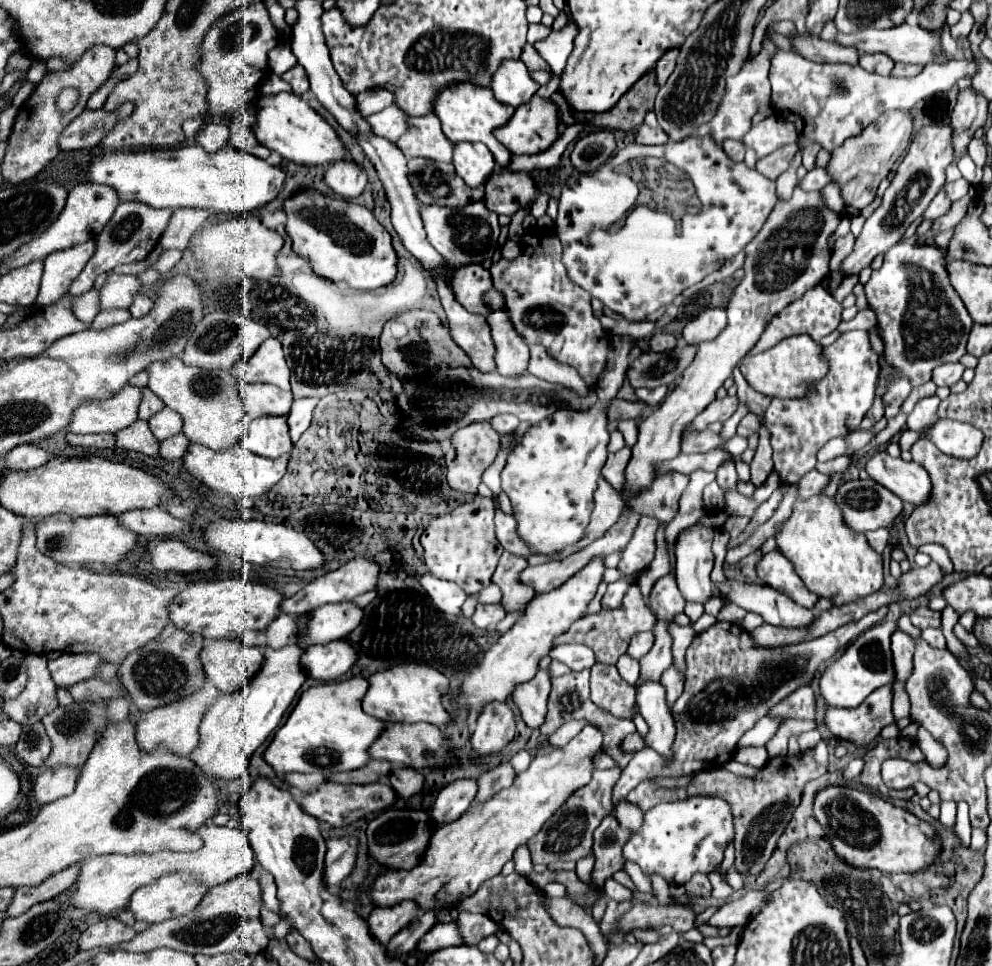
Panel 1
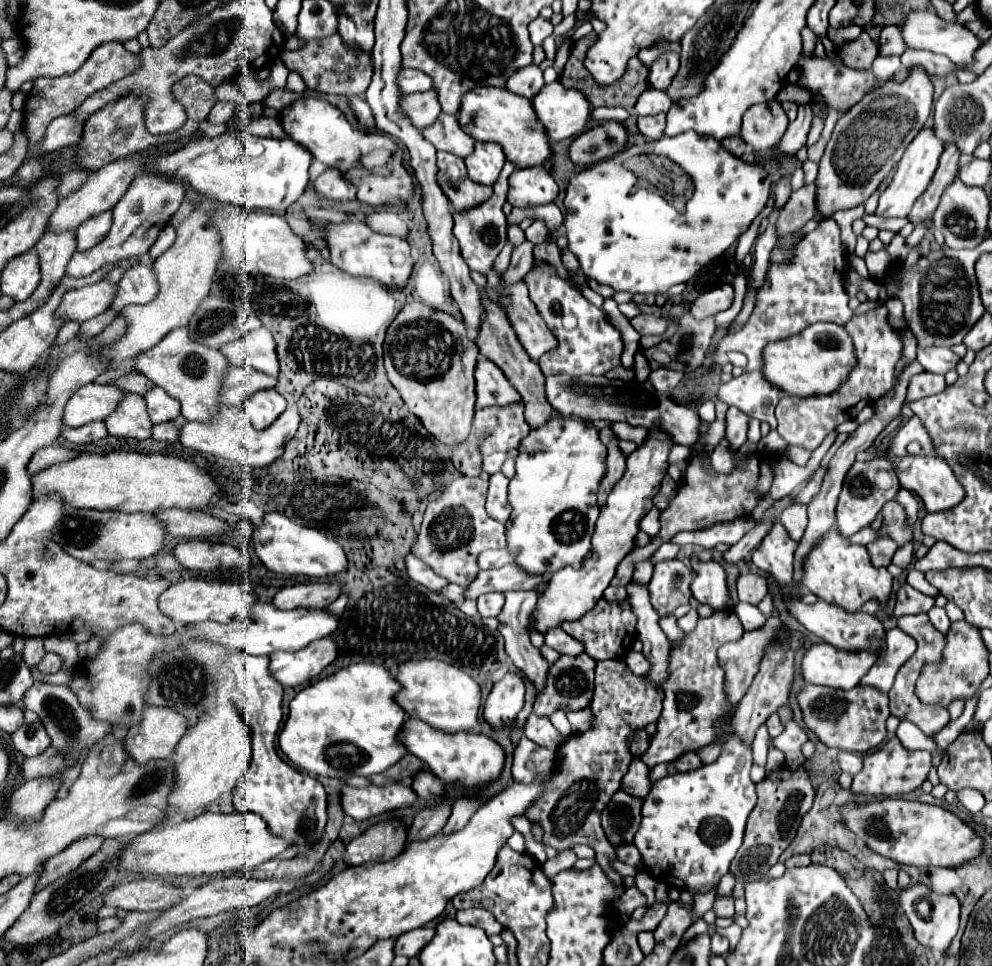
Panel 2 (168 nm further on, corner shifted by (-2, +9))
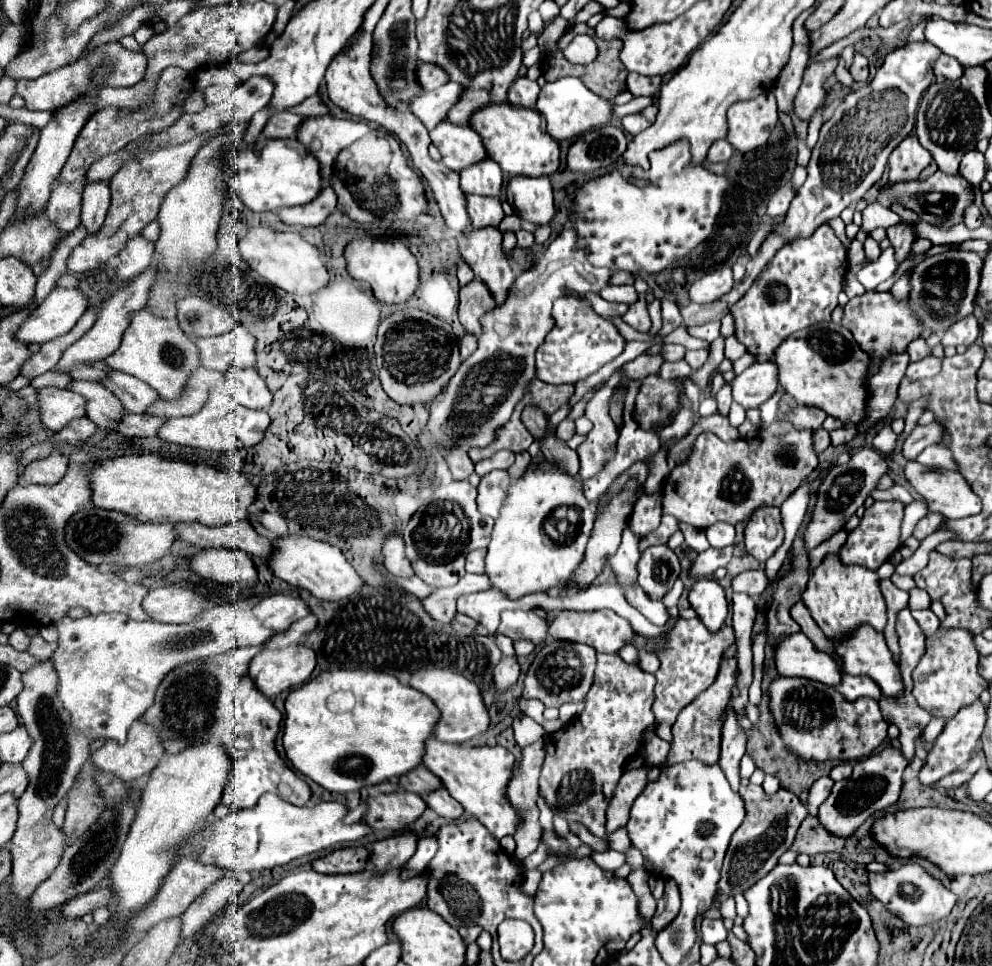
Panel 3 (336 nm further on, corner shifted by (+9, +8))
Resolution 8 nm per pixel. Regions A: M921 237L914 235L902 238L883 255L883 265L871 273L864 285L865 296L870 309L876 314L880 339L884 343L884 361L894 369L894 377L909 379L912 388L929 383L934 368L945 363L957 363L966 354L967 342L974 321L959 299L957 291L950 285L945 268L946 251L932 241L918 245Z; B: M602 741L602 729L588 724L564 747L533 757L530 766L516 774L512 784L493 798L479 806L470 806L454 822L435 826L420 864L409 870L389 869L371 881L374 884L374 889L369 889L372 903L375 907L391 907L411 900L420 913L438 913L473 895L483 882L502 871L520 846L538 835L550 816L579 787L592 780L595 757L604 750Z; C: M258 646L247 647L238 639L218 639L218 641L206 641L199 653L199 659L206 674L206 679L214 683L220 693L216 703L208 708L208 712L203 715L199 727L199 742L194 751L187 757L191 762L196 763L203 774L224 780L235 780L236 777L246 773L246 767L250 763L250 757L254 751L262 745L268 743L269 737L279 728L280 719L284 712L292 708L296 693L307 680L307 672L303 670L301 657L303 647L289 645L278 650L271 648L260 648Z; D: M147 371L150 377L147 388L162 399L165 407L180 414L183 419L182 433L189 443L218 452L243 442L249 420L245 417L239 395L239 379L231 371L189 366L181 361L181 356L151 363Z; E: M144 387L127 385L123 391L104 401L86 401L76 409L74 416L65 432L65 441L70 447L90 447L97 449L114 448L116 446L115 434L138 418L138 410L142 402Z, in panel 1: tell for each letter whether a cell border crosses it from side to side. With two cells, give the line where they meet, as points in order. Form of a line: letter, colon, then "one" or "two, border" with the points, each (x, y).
A: one
B: one
C: two, border (263, 648), (262, 662), (259, 669), (241, 688), (228, 694)
D: one
E: two, border (66, 431), (83, 434), (102, 432), (114, 434)

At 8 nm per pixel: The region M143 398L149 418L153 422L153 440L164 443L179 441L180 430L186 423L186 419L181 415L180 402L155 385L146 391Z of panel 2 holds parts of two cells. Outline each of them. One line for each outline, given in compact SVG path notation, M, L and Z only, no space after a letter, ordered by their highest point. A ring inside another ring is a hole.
M154 385L153 388L147 390L143 398L153 424L169 422L169 420L181 415L180 402L169 396L165 390L158 386Z
M182 415L169 420L169 422L161 422L161 424L153 424L151 437L153 440L164 443L176 443L179 441L180 430L186 423L186 419Z

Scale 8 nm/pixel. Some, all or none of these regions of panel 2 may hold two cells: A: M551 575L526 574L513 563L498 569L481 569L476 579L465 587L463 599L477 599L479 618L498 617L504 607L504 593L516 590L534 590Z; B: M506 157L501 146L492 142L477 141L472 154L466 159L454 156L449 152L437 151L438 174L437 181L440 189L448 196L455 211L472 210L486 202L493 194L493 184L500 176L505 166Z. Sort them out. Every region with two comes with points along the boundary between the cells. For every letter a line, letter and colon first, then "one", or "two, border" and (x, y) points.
A: two, border (503, 593), (499, 591), (486, 592), (482, 593), (477, 599)
B: two, border (464, 159), (463, 162), (467, 175), (473, 181), (492, 187)

